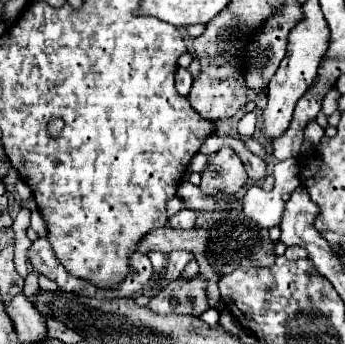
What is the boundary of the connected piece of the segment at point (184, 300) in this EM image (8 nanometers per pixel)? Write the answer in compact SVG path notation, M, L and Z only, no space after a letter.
M195 275L193 279L177 279L159 295L149 301L149 309L159 315L177 313L177 315L195 315L199 317L209 309L207 303L207 279Z

